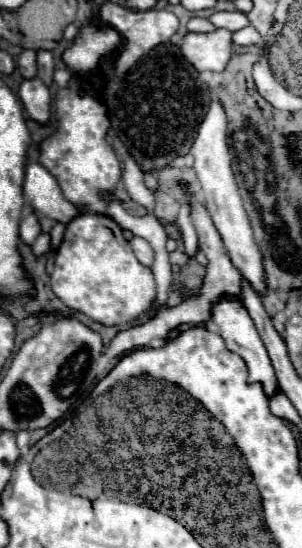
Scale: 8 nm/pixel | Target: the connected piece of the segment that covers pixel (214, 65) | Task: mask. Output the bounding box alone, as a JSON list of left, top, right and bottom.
[182,28,232,72]

